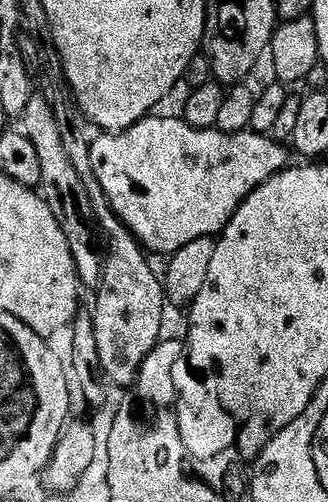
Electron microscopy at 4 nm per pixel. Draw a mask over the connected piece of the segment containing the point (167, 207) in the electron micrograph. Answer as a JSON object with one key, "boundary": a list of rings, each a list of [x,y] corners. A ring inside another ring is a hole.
{"boundary":[[[148,117],[139,123],[134,123],[129,129],[124,131],[116,131],[114,133],[99,133],[91,139],[91,157],[93,163],[93,171],[97,175],[97,180],[107,190],[108,201],[111,203],[112,209],[117,217],[127,226],[131,234],[142,244],[148,252],[156,251],[162,257],[170,257],[175,252],[180,251],[185,245],[189,245],[189,241],[197,241],[197,237],[215,237],[222,232],[223,228],[231,220],[232,215],[240,205],[252,195],[267,179],[273,178],[288,166],[287,151],[282,142],[276,141],[266,134],[256,133],[250,129],[246,131],[238,131],[232,135],[226,135],[224,131],[218,129],[200,129],[191,127],[184,123],[182,118],[175,119],[155,119],[156,117]]]}

